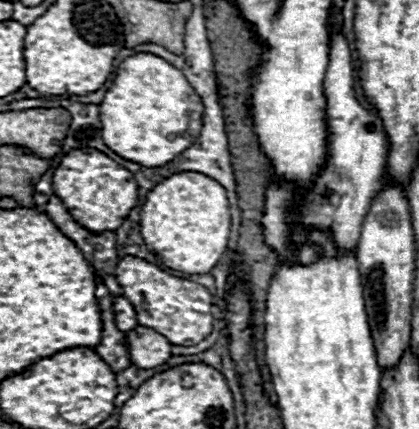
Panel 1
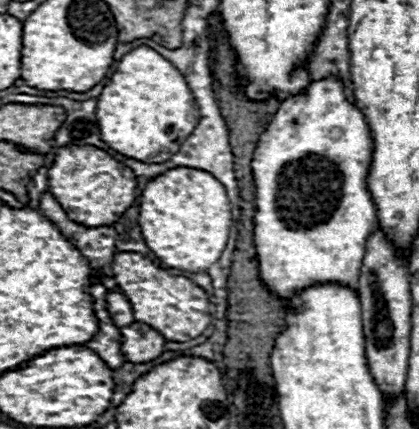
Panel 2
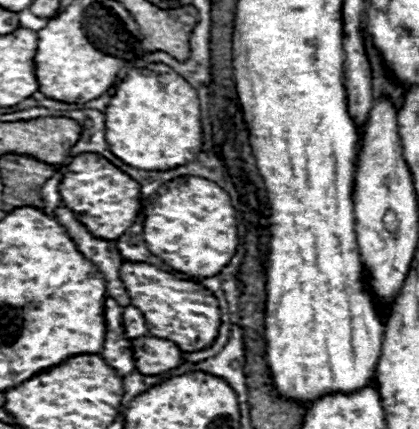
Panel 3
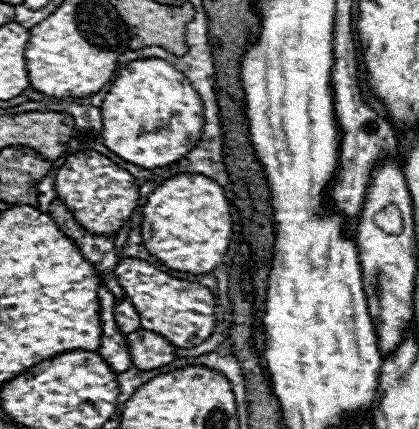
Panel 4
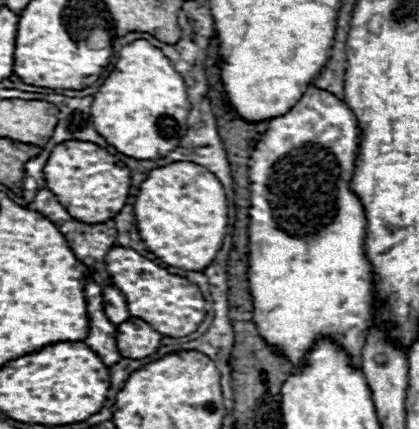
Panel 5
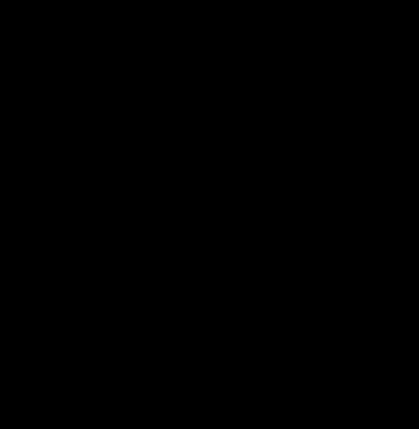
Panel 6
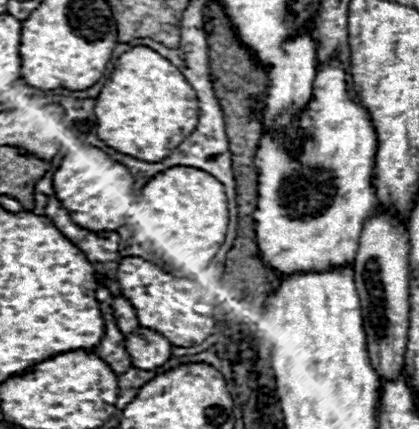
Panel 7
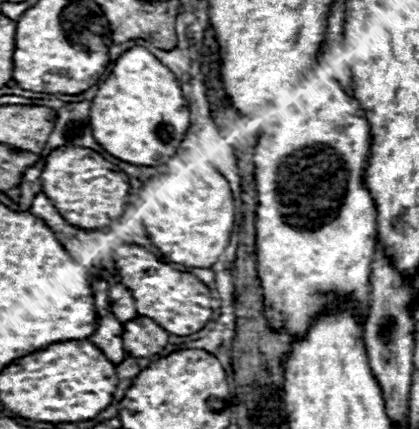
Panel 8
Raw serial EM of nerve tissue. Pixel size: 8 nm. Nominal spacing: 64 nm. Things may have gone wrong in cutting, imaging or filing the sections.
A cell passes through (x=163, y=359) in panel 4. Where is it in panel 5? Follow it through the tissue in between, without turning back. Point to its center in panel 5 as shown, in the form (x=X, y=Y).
(x=136, y=339)

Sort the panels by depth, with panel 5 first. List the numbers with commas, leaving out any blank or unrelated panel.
5, 8, 2, 7, 1, 4, 3

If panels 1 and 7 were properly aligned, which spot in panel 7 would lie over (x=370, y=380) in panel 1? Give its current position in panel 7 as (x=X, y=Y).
(x=367, y=377)

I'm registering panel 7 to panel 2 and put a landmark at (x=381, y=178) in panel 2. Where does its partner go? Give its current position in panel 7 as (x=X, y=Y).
(x=378, y=175)

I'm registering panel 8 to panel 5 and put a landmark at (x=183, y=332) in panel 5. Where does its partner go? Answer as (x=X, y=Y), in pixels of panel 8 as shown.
(x=188, y=328)

